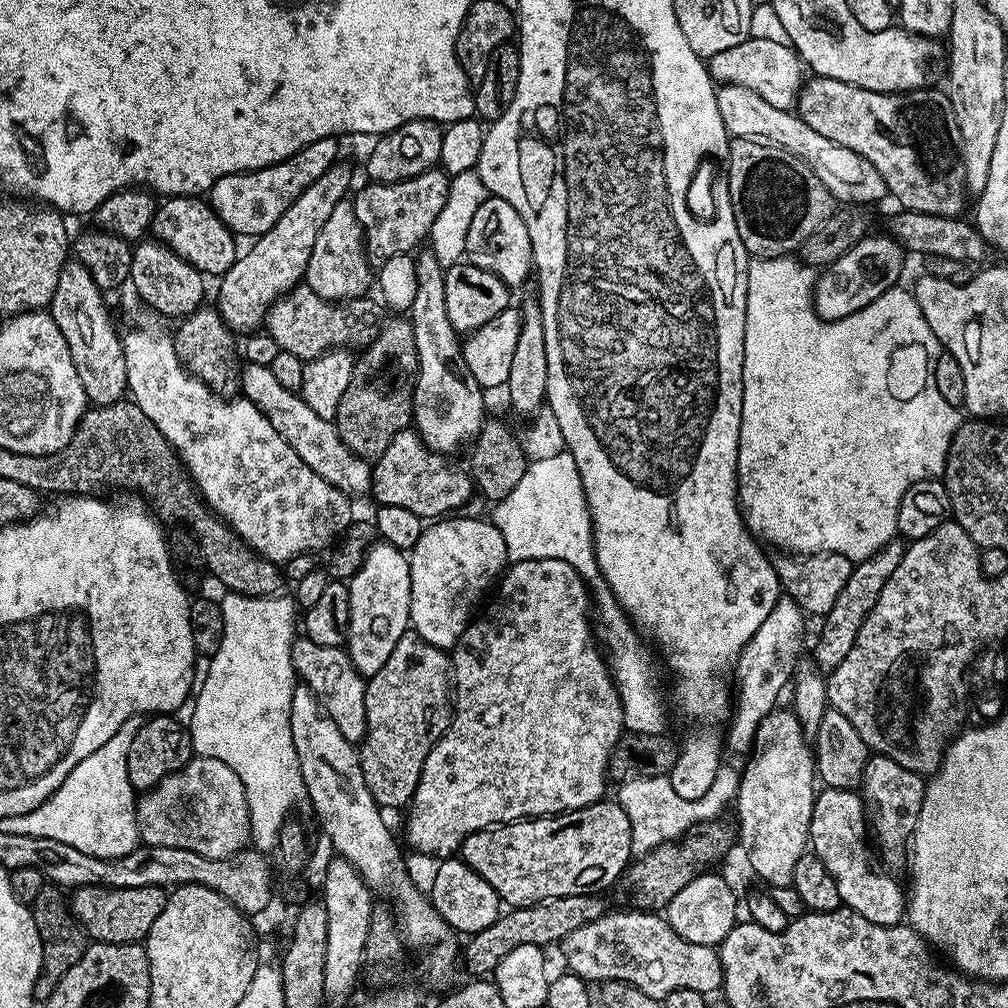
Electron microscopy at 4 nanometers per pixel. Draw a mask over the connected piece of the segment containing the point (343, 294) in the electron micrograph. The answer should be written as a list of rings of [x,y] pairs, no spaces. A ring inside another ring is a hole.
[[[346,198],[334,206],[330,218],[326,218],[326,223],[322,225],[322,230],[318,230],[318,238],[314,238],[314,246],[310,250],[310,262],[304,268],[303,283],[327,300],[343,302],[355,300],[363,297],[368,287],[374,284],[374,264],[368,254],[368,249],[364,247],[364,231],[358,222],[358,214],[354,214],[354,206],[351,199]]]

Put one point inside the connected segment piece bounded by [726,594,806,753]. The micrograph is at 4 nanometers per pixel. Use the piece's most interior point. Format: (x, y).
(766, 664)

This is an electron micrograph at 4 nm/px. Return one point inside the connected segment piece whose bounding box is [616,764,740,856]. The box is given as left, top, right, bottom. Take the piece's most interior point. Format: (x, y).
(658, 816)

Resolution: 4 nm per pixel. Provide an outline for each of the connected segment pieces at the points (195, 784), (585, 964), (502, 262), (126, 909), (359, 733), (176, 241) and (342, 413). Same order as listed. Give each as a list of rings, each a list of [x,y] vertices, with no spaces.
[[[193,755],[188,765],[174,774],[162,778],[155,786],[147,789],[136,802],[136,825],[140,828],[140,839],[150,846],[179,846],[181,850],[194,850],[194,854],[206,854],[206,858],[230,858],[249,847],[252,830],[250,828],[250,810],[246,802],[246,790],[218,758],[206,758]]]
[[[652,910],[607,911],[594,922],[578,926],[561,941],[567,971],[589,982],[621,980],[663,1001],[670,990],[719,993],[724,983],[720,953],[713,946],[686,942],[668,925],[663,915]]]
[[[489,195],[482,202],[470,224],[469,234],[466,237],[466,256],[471,264],[494,272],[499,280],[509,286],[515,286],[524,275],[531,273],[534,268],[532,259],[532,243],[530,234],[526,230],[526,222],[502,198]]]
[[[86,886],[75,889],[71,896],[72,915],[87,935],[101,944],[138,944],[147,941],[150,926],[154,926],[158,914],[162,914],[168,901],[165,889],[154,886],[138,886],[137,888]]]
[[[297,638],[292,642],[292,665],[297,677],[310,686],[310,690],[320,699],[324,711],[334,718],[334,726],[342,730],[342,738],[359,745],[368,732],[366,726],[366,683],[358,669],[352,665],[343,647],[331,648],[318,646],[306,638]]]
[[[170,196],[161,199],[157,203],[150,232],[161,244],[177,252],[205,277],[219,278],[230,270],[237,258],[238,249],[232,237],[233,229],[224,223],[211,203],[204,201],[203,204],[202,201],[200,196]]]
[[[396,319],[400,320],[390,321],[385,328],[383,325],[371,344],[359,353],[334,421],[345,446],[369,462],[382,458],[394,434],[413,423],[412,395],[416,389],[418,354],[411,319]]]

